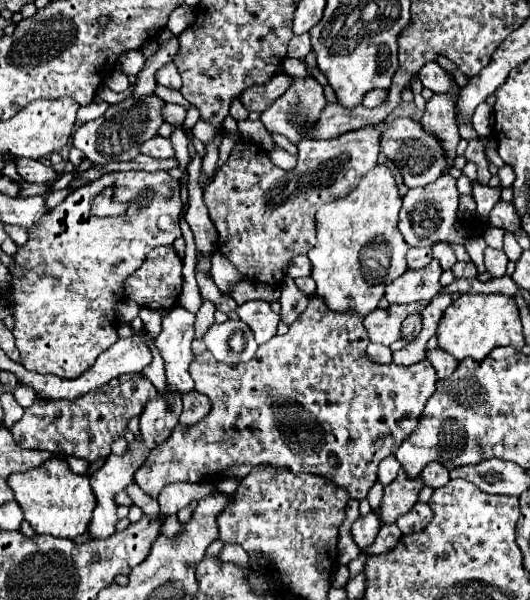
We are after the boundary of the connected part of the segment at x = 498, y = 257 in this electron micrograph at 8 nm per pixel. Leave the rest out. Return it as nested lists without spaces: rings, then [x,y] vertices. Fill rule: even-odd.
[[[486,247],[486,249],[484,249],[484,265],[486,265],[486,271],[488,271],[492,277],[502,277],[502,275],[506,275],[508,257],[504,255],[502,249]]]

